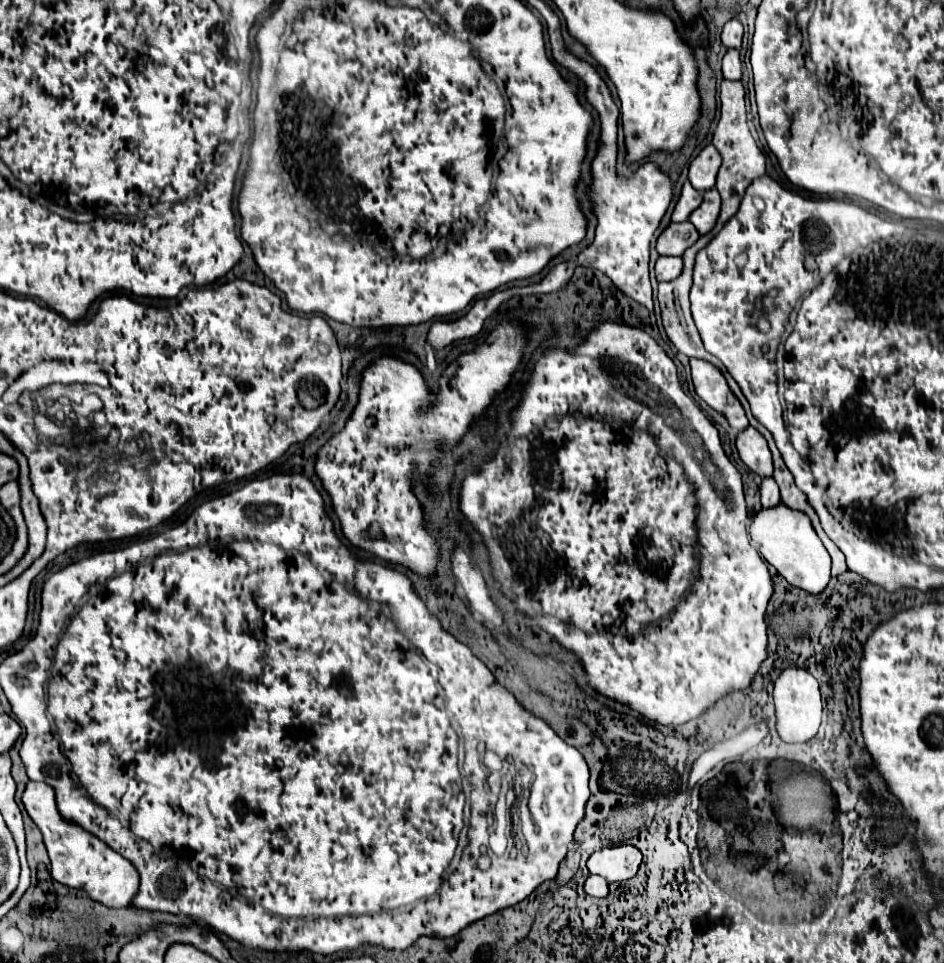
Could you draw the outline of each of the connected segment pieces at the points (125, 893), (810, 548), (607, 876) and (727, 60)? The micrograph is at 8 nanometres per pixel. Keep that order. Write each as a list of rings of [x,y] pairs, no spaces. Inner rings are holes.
[[[28,782],[22,794],[22,804],[44,836],[44,844],[52,862],[50,874],[56,882],[68,888],[84,890],[94,902],[100,902],[106,908],[124,908],[130,904],[130,900],[138,892],[136,868],[126,862],[124,856],[106,846],[102,840],[90,836],[90,832],[60,818],[52,786],[46,786],[42,782]]]
[[[784,504],[760,510],[750,526],[750,536],[756,542],[762,560],[770,562],[780,576],[784,576],[792,586],[806,590],[810,594],[820,594],[830,582],[830,556],[816,536],[810,520]]]
[[[620,844],[594,852],[588,858],[588,870],[590,874],[602,876],[606,882],[624,882],[636,876],[640,862],[642,854],[638,848],[630,844]]]
[[[728,50],[722,60],[722,74],[726,80],[740,80],[742,78],[742,66],[740,66],[740,52]]]

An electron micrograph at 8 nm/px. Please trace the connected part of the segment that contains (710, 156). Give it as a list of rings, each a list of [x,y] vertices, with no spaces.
[[[708,144],[690,164],[690,172],[688,172],[690,184],[698,192],[710,190],[716,184],[716,174],[718,174],[720,164],[722,164],[722,158],[718,150],[712,144]]]

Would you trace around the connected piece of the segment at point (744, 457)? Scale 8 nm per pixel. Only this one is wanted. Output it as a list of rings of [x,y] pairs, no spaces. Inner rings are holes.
[[[750,426],[742,434],[738,434],[736,448],[738,448],[740,460],[752,472],[756,472],[760,478],[772,476],[772,454],[768,450],[768,444],[766,444],[764,436],[758,430],[754,430]]]

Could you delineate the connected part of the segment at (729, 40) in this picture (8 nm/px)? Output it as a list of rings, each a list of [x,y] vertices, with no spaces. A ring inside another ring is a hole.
[[[732,18],[732,20],[724,26],[724,30],[722,30],[722,44],[724,44],[726,48],[740,48],[740,44],[742,44],[742,34],[744,34],[742,24],[740,24],[736,18]]]

